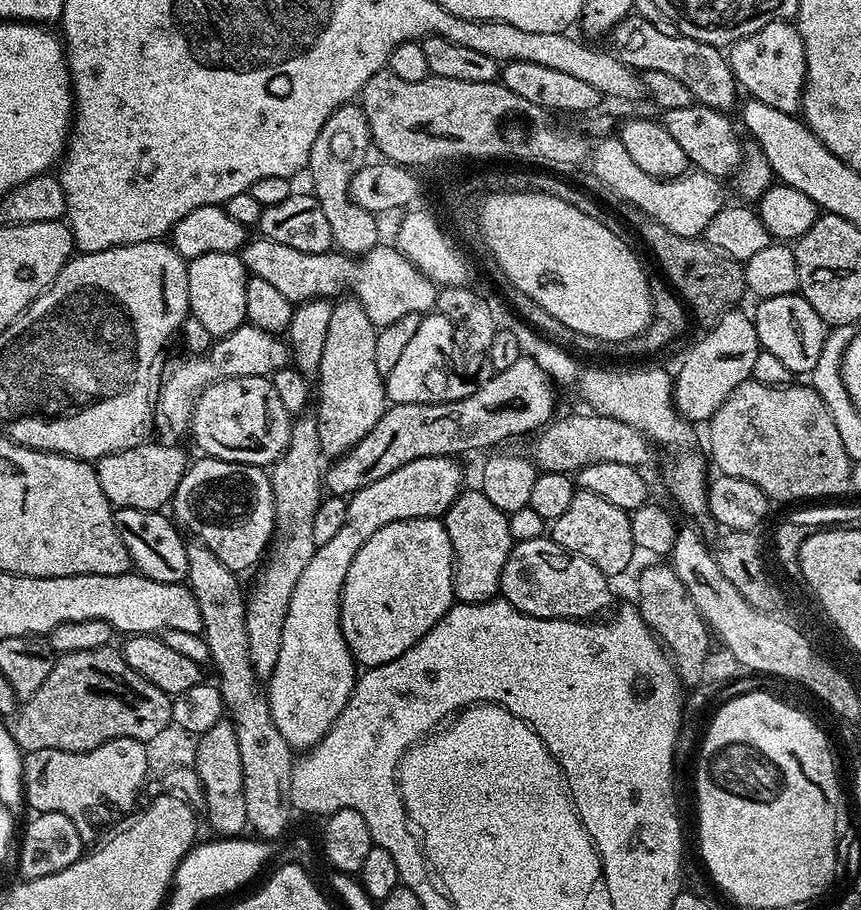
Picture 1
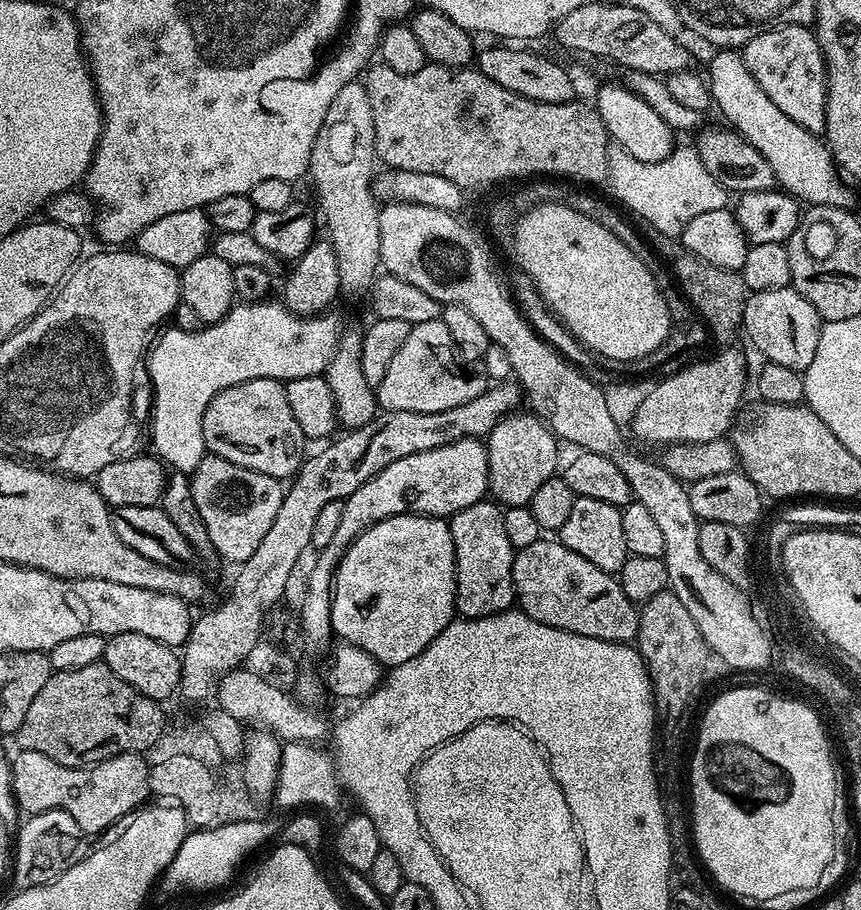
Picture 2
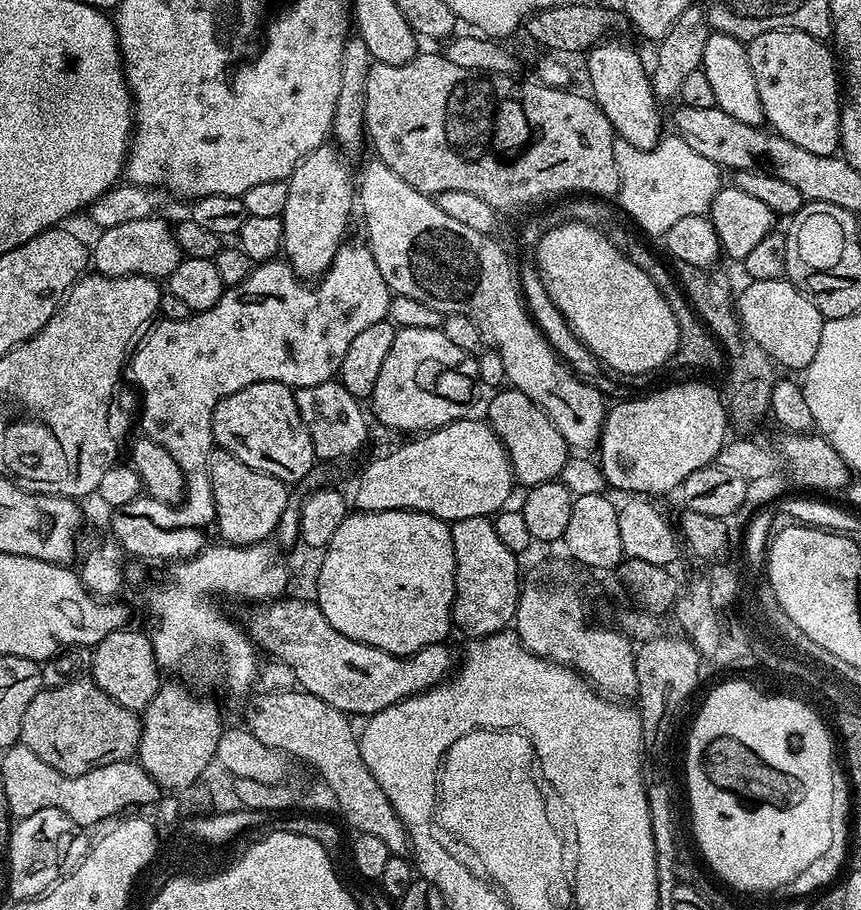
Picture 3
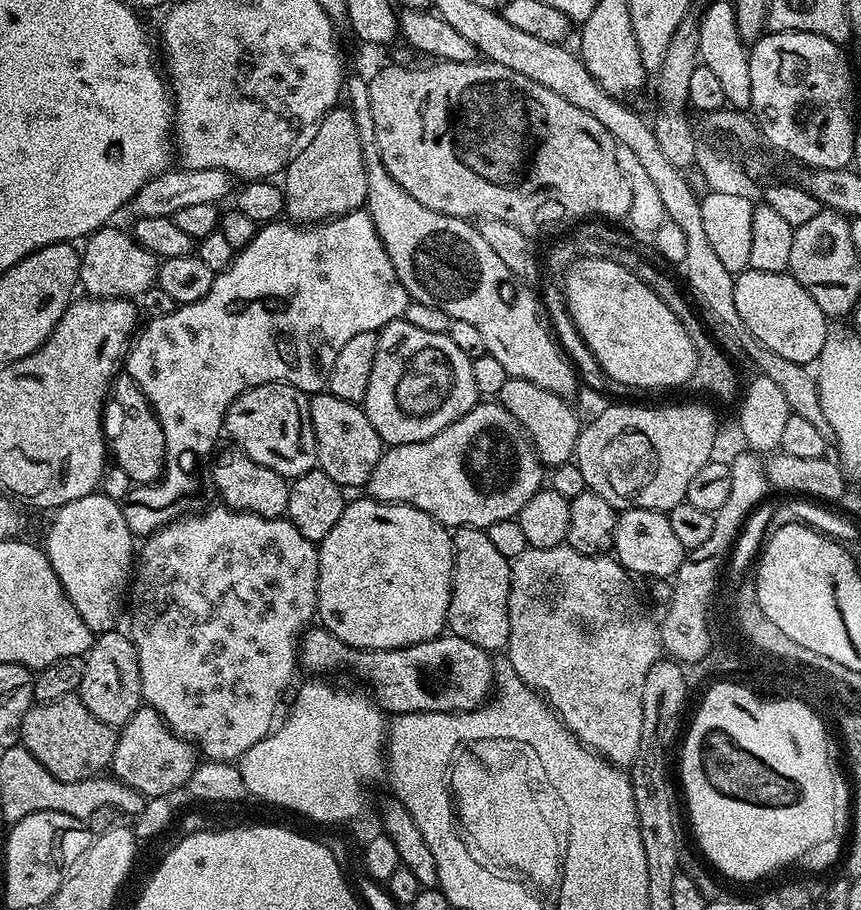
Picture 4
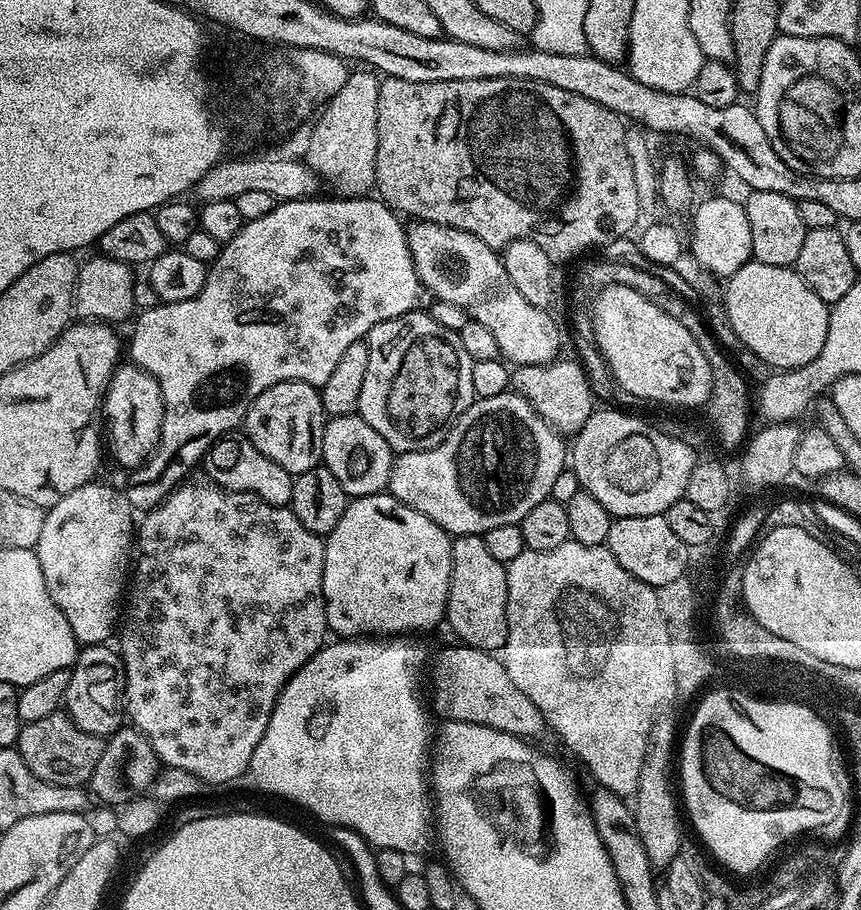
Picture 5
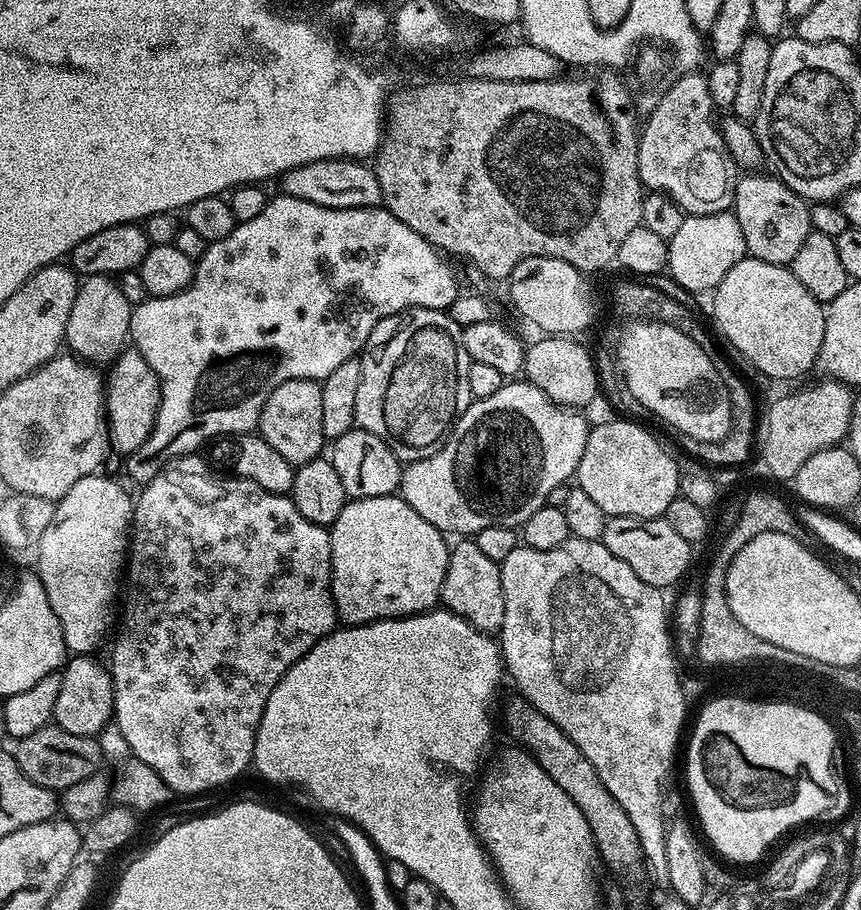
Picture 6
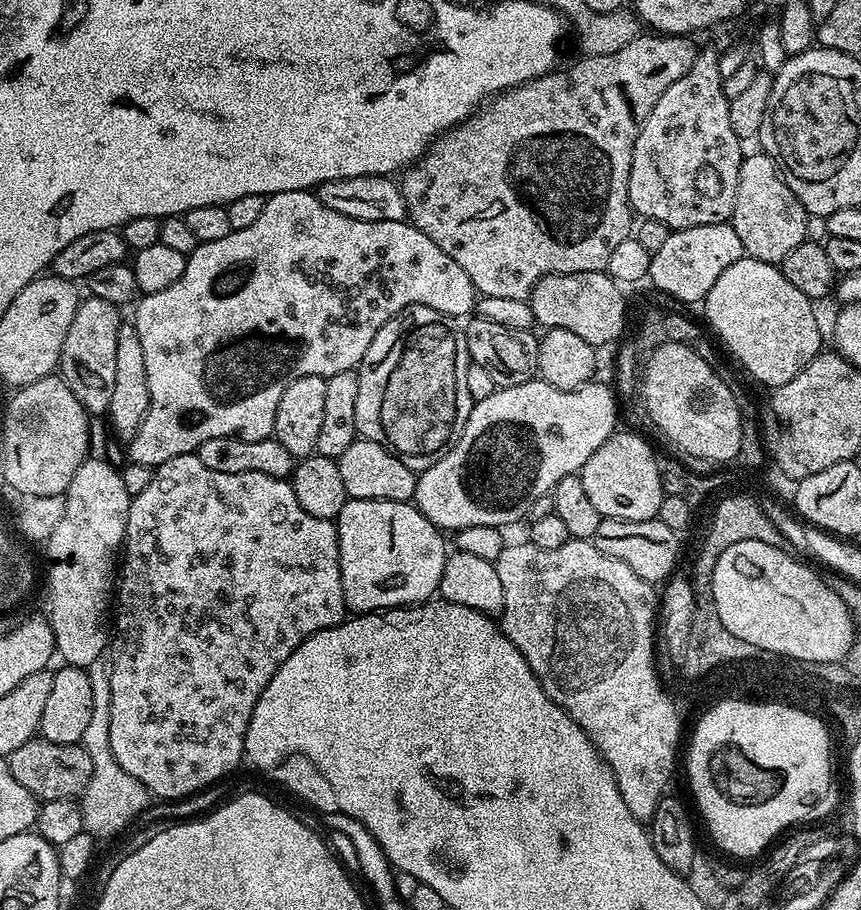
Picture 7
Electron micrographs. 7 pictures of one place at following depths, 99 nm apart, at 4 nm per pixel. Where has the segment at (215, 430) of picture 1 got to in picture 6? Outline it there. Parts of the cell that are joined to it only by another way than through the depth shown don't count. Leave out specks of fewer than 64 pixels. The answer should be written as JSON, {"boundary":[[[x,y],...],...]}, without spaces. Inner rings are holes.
{"boundary":[[[315,380],[282,382],[282,386],[275,388],[270,398],[266,398],[266,406],[262,406],[258,434],[263,440],[270,442],[270,446],[274,446],[274,450],[278,450],[278,454],[282,454],[282,458],[286,458],[286,462],[290,462],[293,466],[317,459],[323,453],[320,451],[323,448],[325,451],[326,448],[326,441],[322,434],[320,384]]]}

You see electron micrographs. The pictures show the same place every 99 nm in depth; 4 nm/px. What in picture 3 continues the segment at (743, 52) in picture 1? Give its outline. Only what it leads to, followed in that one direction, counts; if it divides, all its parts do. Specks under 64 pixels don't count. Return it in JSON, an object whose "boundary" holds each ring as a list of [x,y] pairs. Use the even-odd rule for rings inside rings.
{"boundary":[[[791,28],[770,30],[766,34],[758,34],[753,40],[747,41],[750,70],[754,70],[754,82],[758,86],[758,98],[762,98],[762,110],[767,127],[777,132],[782,138],[794,142],[794,146],[802,146],[802,150],[810,150],[810,154],[819,156],[835,156],[840,152],[840,109],[842,107],[842,80],[838,75],[838,60],[833,49],[827,43],[814,38],[805,32],[794,32]]]}

